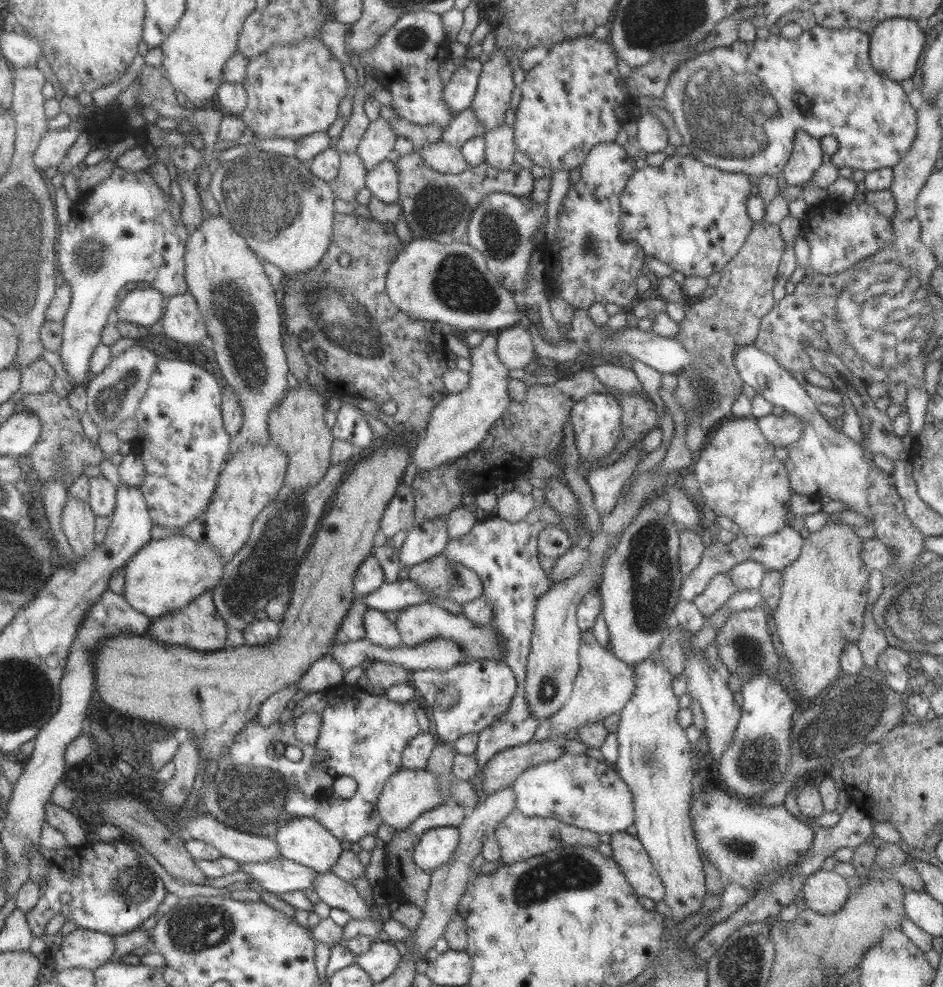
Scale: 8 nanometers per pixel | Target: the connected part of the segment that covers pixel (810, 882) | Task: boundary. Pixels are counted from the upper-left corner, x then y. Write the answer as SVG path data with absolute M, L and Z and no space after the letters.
M820 869L803 881L805 906L828 914L838 912L851 895L846 879L835 871Z

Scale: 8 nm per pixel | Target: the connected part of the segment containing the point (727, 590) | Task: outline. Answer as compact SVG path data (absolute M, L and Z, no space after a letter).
M718 573L714 575L712 581L704 593L700 594L693 603L698 611L706 618L716 614L722 605L726 604L734 594L738 592L736 585L732 583L729 573Z

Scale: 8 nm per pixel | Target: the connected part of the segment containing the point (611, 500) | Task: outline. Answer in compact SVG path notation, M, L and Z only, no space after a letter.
M643 439L637 440L616 462L590 469L590 473L586 475L586 482L593 492L594 508L601 518L613 511L621 497L620 490L624 482L632 476L636 466L640 464L643 444Z

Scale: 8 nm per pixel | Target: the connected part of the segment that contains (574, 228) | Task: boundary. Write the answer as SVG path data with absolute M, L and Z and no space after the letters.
M616 142L596 144L581 165L580 181L570 188L558 211L556 240L552 242L548 254L552 254L552 278L560 290L559 296L575 309L588 309L593 304L608 302L628 309L639 299L636 288L638 272L644 268L646 254L636 241L625 239L622 234L621 196L628 180L635 174L636 158L630 158L628 152Z

